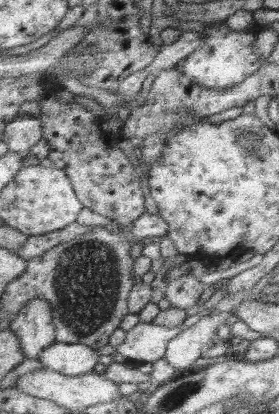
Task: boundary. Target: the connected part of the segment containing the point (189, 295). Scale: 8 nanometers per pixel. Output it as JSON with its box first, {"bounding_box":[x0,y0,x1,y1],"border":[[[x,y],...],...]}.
{"bounding_box":[165,275,205,309],"border":[[[182,275],[165,284],[165,297],[174,308],[188,309],[200,301],[205,285],[200,278],[192,275]]]}

